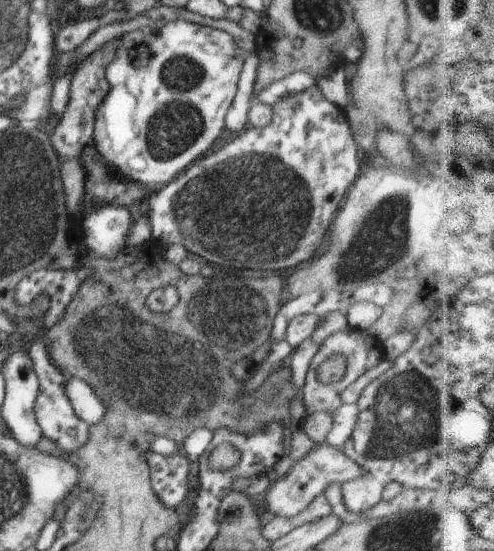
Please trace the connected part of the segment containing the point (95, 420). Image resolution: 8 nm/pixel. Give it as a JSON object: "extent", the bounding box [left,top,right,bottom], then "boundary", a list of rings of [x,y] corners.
{"extent":[66,378,106,426],"boundary":[[[68,378],[66,394],[70,397],[75,413],[89,426],[97,425],[105,417],[106,401],[97,397],[95,390],[86,381]]]}

